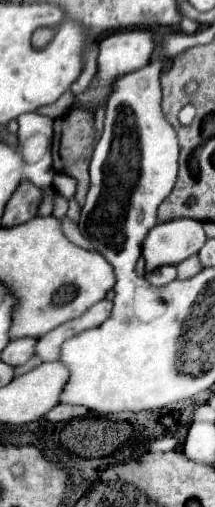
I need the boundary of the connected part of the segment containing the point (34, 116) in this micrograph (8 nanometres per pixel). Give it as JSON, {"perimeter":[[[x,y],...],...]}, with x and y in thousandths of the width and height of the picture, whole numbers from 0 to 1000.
{"perimeter":[[[130,223],[130,227],[93,227],[84,231],[84,274],[93,282],[121,278],[140,266],[158,262],[205,262],[205,266],[242,266],[242,235],[205,231],[186,223]]]}

